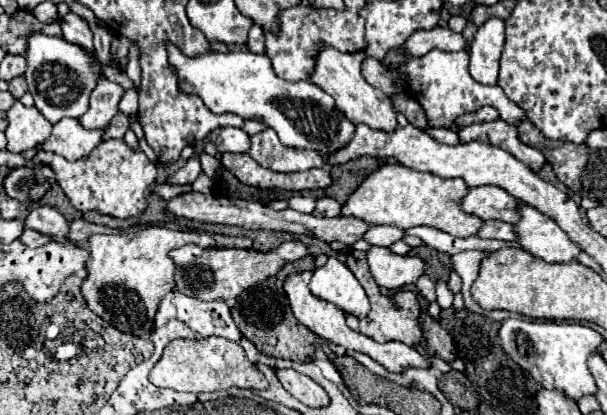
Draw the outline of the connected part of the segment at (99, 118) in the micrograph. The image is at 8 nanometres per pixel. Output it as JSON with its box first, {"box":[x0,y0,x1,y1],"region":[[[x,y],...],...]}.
{"box":[78,78,124,130],"region":[[[98,78],[96,88],[90,94],[90,106],[84,116],[78,118],[80,126],[86,130],[104,128],[116,114],[118,114],[118,102],[124,94],[124,88],[116,82],[110,82],[106,78]]]}

